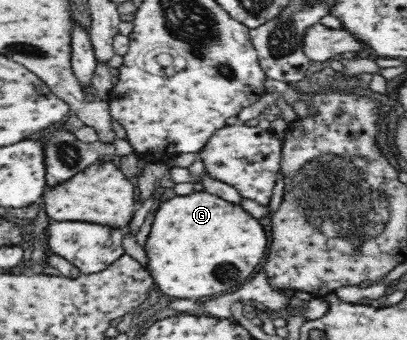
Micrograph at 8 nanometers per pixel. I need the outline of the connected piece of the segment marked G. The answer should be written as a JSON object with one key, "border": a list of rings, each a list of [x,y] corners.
{"border":[[[205,190],[163,200],[155,212],[144,252],[148,258],[146,270],[162,294],[198,302],[214,298],[214,294],[217,296],[220,292],[234,292],[248,280],[248,276],[256,270],[256,264],[264,256],[268,242],[258,220],[248,216],[237,204],[234,206]]]}

